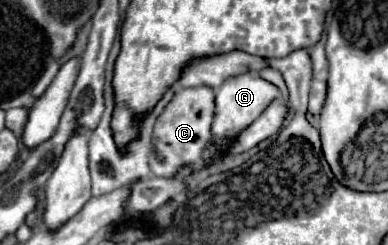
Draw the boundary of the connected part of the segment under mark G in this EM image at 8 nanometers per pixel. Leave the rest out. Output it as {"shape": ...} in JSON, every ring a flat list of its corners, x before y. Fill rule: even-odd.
{"shape":[[244,72,234,78,228,78,218,90,216,90,216,112,214,112,214,124,212,124,212,136,218,140,222,148,226,148,240,130,250,126,264,110,266,106,280,96,278,86,264,80,256,72]]}

